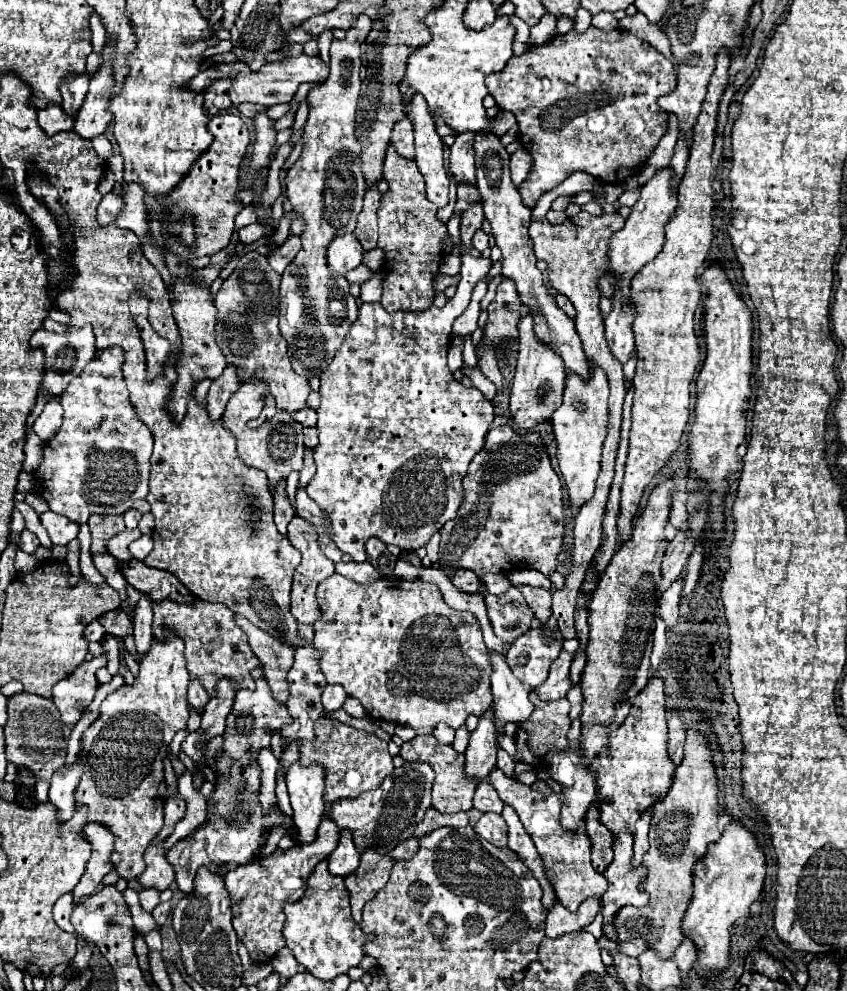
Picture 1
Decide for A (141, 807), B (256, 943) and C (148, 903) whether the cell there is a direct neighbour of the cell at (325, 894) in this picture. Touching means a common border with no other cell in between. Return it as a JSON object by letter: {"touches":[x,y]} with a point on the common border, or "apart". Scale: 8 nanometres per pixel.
{"A":"apart","B":{"touches":[296,901]},"C":"apart"}

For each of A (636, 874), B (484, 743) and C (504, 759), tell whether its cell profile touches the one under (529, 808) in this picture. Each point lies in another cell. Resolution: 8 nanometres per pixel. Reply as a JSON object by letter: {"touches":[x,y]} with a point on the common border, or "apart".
{"A":{"touches":[606,887]},"B":{"touches":[490,773]},"C":{"touches":[504,773]}}

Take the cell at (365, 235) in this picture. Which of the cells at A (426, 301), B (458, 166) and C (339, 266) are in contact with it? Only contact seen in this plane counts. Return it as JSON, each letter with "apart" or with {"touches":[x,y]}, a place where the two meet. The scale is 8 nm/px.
{"A":{"touches":[377,219]},"B":"apart","C":{"touches":[358,240]}}

